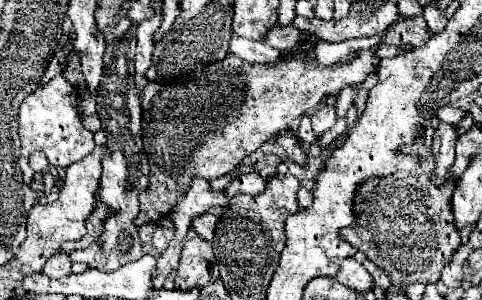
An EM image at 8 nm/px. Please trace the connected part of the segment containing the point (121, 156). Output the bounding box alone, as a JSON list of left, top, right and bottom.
[69,30,149,272]

